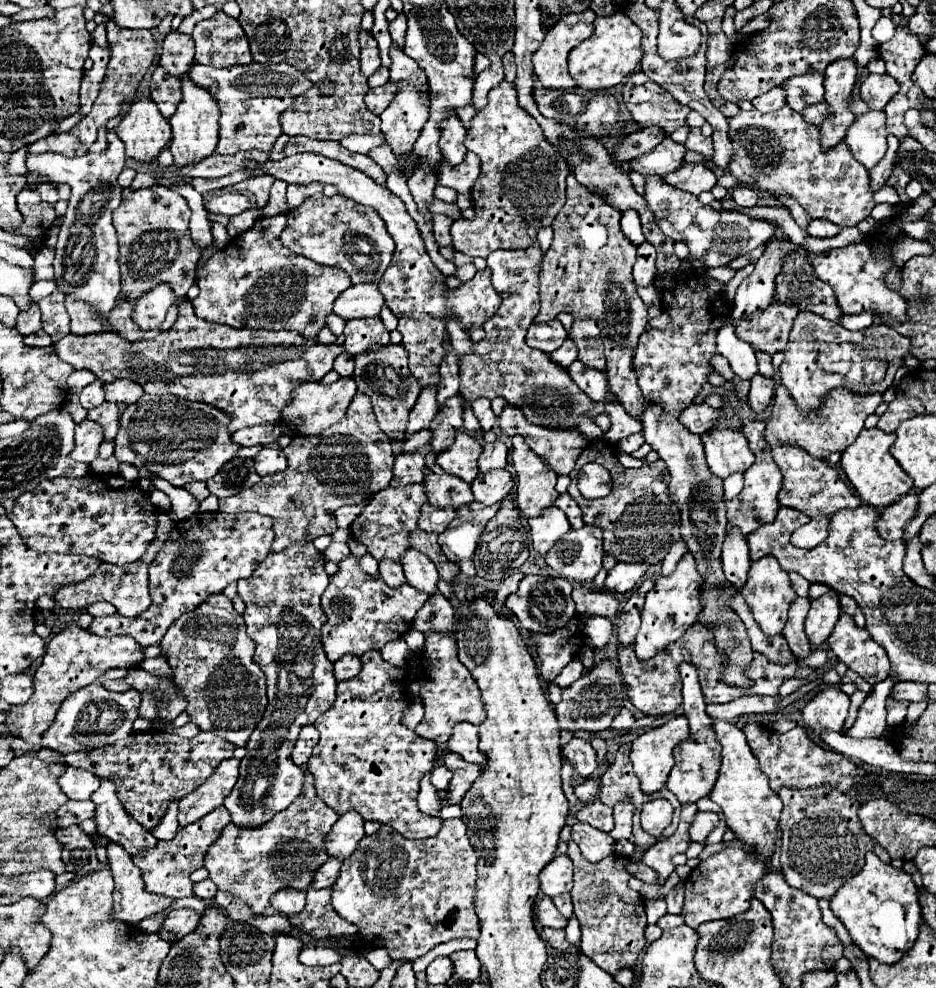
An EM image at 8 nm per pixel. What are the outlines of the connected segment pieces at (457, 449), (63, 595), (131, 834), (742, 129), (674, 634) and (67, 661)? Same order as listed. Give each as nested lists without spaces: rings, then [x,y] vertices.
[[[458,431],[456,441],[436,457],[436,463],[446,473],[456,475],[466,483],[472,483],[474,477],[478,475],[476,459],[480,453],[482,453],[482,445],[478,443],[478,439],[464,431]]]
[[[158,513],[158,529],[156,529],[156,537],[154,541],[148,545],[146,553],[138,559],[138,561],[132,561],[132,563],[126,563],[126,565],[110,565],[110,563],[102,563],[98,567],[98,571],[80,581],[80,583],[74,583],[74,585],[66,585],[62,589],[56,591],[54,599],[60,607],[64,609],[74,609],[74,611],[82,611],[86,605],[90,603],[96,603],[96,601],[110,601],[116,611],[124,617],[138,617],[140,613],[144,613],[152,601],[150,601],[150,593],[148,593],[148,565],[150,561],[156,557],[156,551],[160,549],[160,541],[166,541],[170,537],[170,531],[174,527],[174,521],[166,515],[166,513]]]
[[[100,779],[100,787],[92,793],[92,801],[96,803],[94,821],[98,825],[98,833],[106,835],[112,843],[122,845],[130,855],[140,853],[142,849],[150,849],[156,845],[156,837],[142,829],[138,821],[134,821],[116,795],[114,783]]]
[[[790,105],[770,115],[758,113],[758,109],[740,111],[736,117],[730,117],[728,123],[734,145],[730,173],[738,183],[756,187],[772,197],[794,197],[812,219],[828,219],[840,227],[852,227],[870,215],[876,205],[870,175],[866,167],[852,157],[844,139],[836,149],[822,149],[820,127],[806,123],[802,113],[794,113]]]
[[[686,553],[680,559],[680,563],[672,575],[656,579],[656,585],[646,595],[646,605],[642,609],[642,625],[640,625],[640,631],[634,641],[634,651],[642,663],[646,663],[660,649],[666,649],[666,645],[680,639],[682,633],[692,623],[696,623],[696,615],[702,609],[702,605],[698,601],[698,585],[700,585],[700,579],[698,579],[698,571],[694,565],[694,557],[690,553]]]
[[[70,625],[70,627],[62,629],[60,633],[56,633],[50,639],[42,665],[34,673],[34,693],[32,693],[30,701],[26,701],[24,705],[14,705],[10,709],[8,719],[6,719],[6,727],[8,727],[6,731],[38,745],[42,739],[42,733],[46,733],[46,729],[50,729],[56,709],[70,693],[100,679],[108,669],[134,667],[134,665],[140,665],[142,659],[144,659],[142,647],[132,637],[126,637],[126,635],[98,637],[98,635],[86,633],[86,629],[82,629],[78,625]]]

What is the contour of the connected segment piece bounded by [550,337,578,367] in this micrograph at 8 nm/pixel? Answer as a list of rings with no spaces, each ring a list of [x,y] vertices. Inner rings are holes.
[[[570,337],[562,343],[562,347],[558,347],[554,353],[550,353],[550,359],[562,367],[572,365],[572,361],[576,361],[576,357],[578,357],[578,347],[574,345],[574,341],[570,341]]]

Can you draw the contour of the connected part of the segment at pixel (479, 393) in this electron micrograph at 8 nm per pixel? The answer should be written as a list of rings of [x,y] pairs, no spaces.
[[[538,241],[526,251],[494,251],[488,255],[488,267],[492,269],[492,285],[494,289],[508,289],[510,297],[506,297],[494,317],[486,321],[484,331],[486,337],[480,343],[474,343],[472,353],[460,361],[460,395],[466,401],[474,401],[478,397],[494,399],[496,395],[504,397],[508,403],[524,409],[528,421],[544,427],[576,427],[578,413],[608,413],[611,427],[604,439],[617,443],[626,435],[642,433],[642,423],[622,409],[620,403],[612,403],[608,397],[598,403],[598,409],[590,409],[592,401],[578,389],[578,385],[570,379],[566,371],[554,365],[546,353],[538,349],[530,349],[526,345],[526,329],[538,315],[538,271],[540,271],[540,251]]]

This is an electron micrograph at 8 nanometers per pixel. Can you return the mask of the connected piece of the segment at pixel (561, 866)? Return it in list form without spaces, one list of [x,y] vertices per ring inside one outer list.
[[[560,855],[552,859],[540,871],[540,889],[548,897],[562,895],[572,889],[572,861],[568,855]]]

